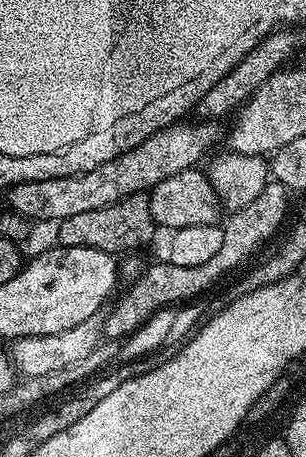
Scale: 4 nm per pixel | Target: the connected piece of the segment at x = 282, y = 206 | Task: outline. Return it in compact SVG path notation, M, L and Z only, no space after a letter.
M270 183L247 203L247 207L230 212L229 222L224 222L223 244L219 246L219 252L200 267L175 267L168 263L153 265L117 302L114 300L108 306L105 317L104 336L109 339L125 339L130 334L142 328L150 319L156 318L164 305L180 306L182 303L192 302L200 293L208 294L212 285L220 279L224 273L229 273L240 261L245 261L264 241L269 241L281 229L285 216L289 213L290 190L278 183Z

